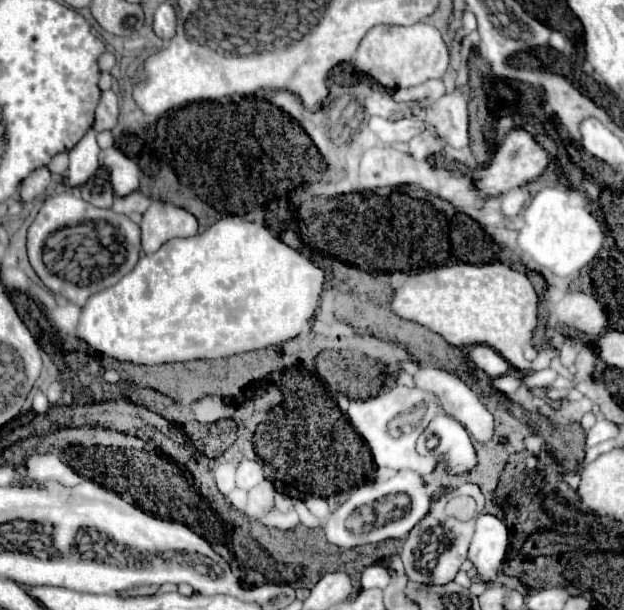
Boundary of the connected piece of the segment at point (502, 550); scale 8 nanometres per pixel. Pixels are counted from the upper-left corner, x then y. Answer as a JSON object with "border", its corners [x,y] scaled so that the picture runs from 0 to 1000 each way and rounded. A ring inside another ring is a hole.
{"border":[[[766,844],[763,870],[750,900],[750,916],[766,933],[766,946],[776,956],[798,949],[801,926],[814,897],[814,864],[792,844]]]}

